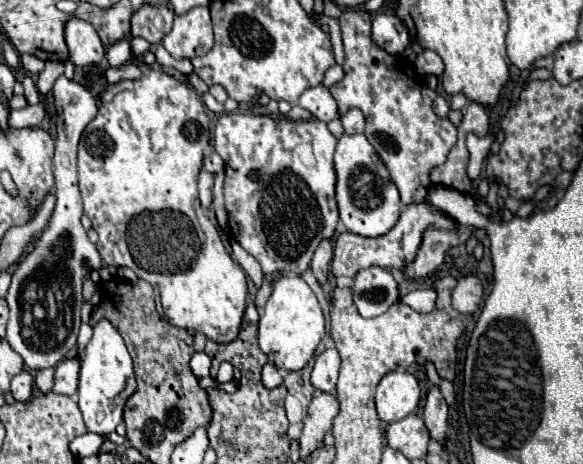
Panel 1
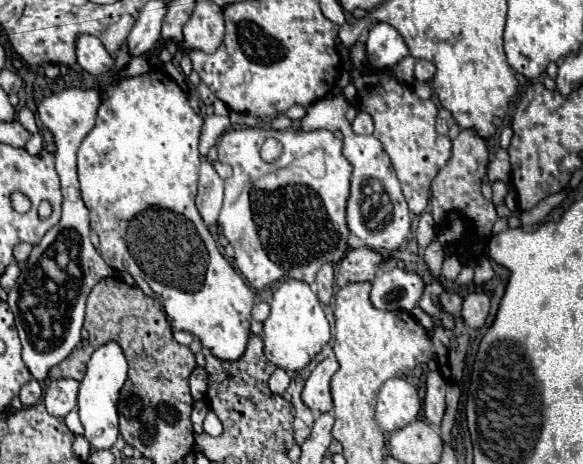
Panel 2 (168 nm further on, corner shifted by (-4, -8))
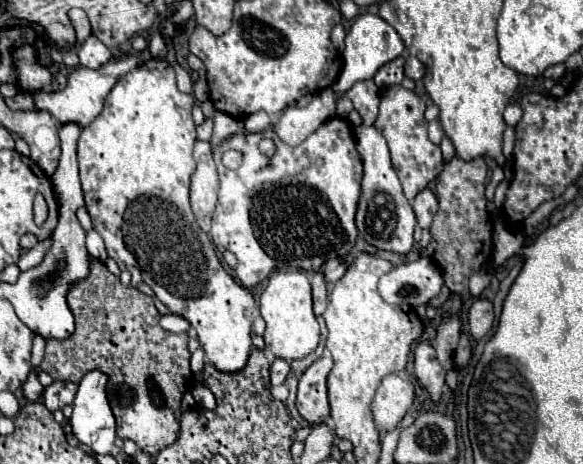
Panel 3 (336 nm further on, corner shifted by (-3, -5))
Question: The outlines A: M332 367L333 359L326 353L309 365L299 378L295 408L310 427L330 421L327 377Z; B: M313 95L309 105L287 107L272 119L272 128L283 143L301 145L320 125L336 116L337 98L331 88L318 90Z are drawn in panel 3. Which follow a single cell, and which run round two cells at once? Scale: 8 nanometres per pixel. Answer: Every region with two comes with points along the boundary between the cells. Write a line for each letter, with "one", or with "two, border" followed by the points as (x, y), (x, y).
A: one
B: one

